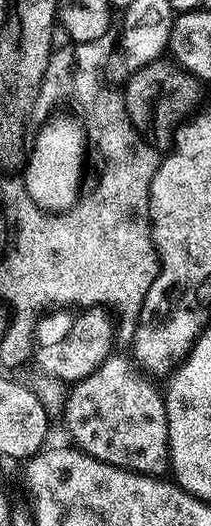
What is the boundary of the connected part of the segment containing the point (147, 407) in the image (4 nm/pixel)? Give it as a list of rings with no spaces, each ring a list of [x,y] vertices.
[[[112,354],[88,378],[77,381],[70,388],[65,404],[64,421],[75,445],[100,462],[108,462],[117,468],[127,468],[130,472],[142,472],[145,476],[167,475],[170,468],[170,443],[168,442],[168,422],[166,421],[166,401],[163,393],[146,384],[134,367],[129,355]]]

